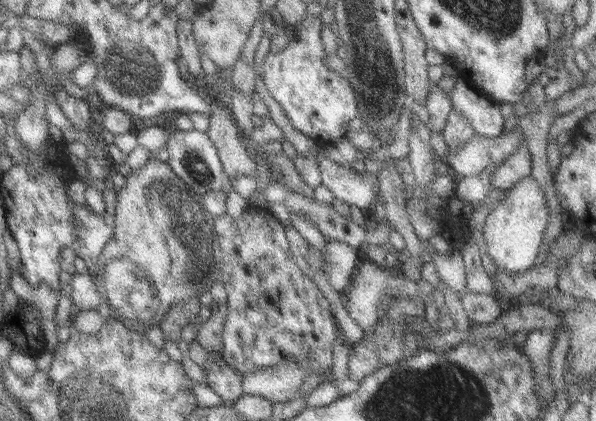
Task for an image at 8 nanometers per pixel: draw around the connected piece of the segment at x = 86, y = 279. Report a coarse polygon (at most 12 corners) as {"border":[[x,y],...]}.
{"border":[[88,272],[73,274],[67,290],[73,307],[96,309],[103,296]]}

